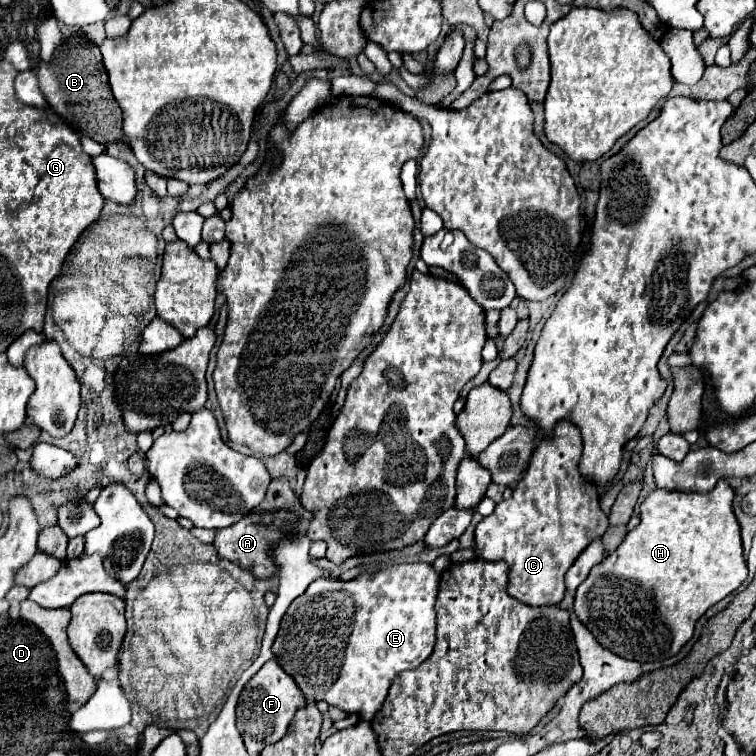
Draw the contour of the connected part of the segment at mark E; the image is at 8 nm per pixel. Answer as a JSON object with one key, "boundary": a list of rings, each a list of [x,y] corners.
{"boundary":[[[399,564],[345,582],[317,578],[287,608],[273,652],[309,702],[325,700],[371,720],[399,672],[419,666],[435,646],[439,574],[429,564]]]}

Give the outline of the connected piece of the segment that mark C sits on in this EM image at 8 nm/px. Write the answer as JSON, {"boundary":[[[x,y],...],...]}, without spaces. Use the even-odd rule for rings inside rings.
{"boundary":[[[561,422],[557,424],[555,434],[575,436],[561,444],[553,444],[553,440],[543,438],[531,456],[525,476],[513,490],[511,500],[497,504],[493,514],[483,518],[475,528],[477,558],[505,560],[509,566],[507,594],[531,606],[553,606],[563,600],[563,578],[567,570],[595,538],[605,534],[609,526],[607,516],[599,508],[599,494],[595,486],[587,484],[579,474],[579,430],[569,422]]]}

